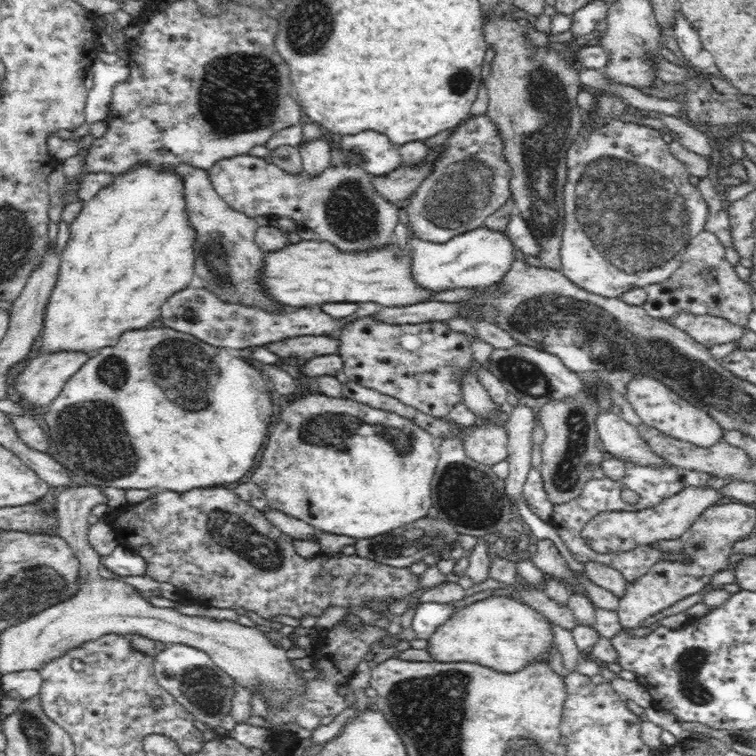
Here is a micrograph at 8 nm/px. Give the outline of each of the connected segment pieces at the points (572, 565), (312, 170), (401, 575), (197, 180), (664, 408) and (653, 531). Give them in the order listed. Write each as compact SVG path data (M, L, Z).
M523 497L516 503L516 509L518 509L518 516L520 516L523 519L523 522L528 525L533 536L535 536L539 541L551 540L556 545L556 549L558 549L558 551L561 552L561 555L566 559L568 568L575 573L581 573L584 577L587 577L584 565L573 557L573 553L559 537L556 527L554 527L551 523L538 518L534 512L528 508Z
M325 136L310 142L300 144L299 152L302 158L303 170L310 176L318 176L331 166L332 144L336 141L331 136Z
M216 485L195 488L188 492L158 491L143 502L127 503L113 510L106 518L116 532L118 546L134 551L147 562L147 575L158 582L169 582L182 592L204 594L204 600L212 600L216 608L244 608L252 610L269 620L272 616L285 614L301 618L304 614L320 616L330 605L360 606L386 612L382 600L404 598L418 590L418 576L409 567L396 568L383 565L358 555L325 554L304 558L294 551L292 538L272 525L264 512L248 505L232 489Z
M180 164L176 166L162 166L163 170L176 172L183 179L183 198L186 202L186 212L189 217L190 224L196 228L198 238L194 244L194 252L196 252L196 274L206 280L207 283L212 285L211 292L224 301L230 303L238 303L240 305L255 306L260 310L266 312L284 312L286 306L282 306L271 300L267 296L263 286L260 283L260 276L262 276L262 266L264 265L263 251L256 241L254 236L259 230L259 225L254 220L254 217L248 217L237 210L234 210L228 203L226 203L214 189L208 172L203 169L196 168L188 164Z
M636 374L626 386L626 398L641 422L671 438L708 448L723 441L723 428L704 409L690 404L651 374Z
M688 486L682 489L682 492L662 500L654 508L632 512L601 512L586 523L581 537L586 546L600 554L628 552L628 550L634 550L636 546L653 546L660 540L674 540L682 536L706 508L730 501L727 496L723 496L717 490L718 488L705 488L705 486Z

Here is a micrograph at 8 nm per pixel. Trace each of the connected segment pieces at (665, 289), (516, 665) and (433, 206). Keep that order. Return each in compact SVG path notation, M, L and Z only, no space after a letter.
M703 231L694 236L682 255L682 264L669 279L645 287L647 293L645 312L657 319L668 320L678 313L714 315L732 324L747 327L753 303L746 281L738 277L732 264L726 259L725 246L712 232Z
M490 596L468 606L456 609L456 612L437 628L429 638L427 650L434 662L473 663L490 668L497 673L516 673L531 663L548 661L550 649L555 646L550 621L536 609L526 603L502 596Z
M487 114L468 117L457 126L458 128L453 127L450 136L443 142L444 152L436 160L432 172L406 204L409 229L414 232L414 236L434 244L446 244L454 236L462 236L484 226L485 219L500 210L511 198L511 167L503 156L502 135L498 133L498 127L490 121Z

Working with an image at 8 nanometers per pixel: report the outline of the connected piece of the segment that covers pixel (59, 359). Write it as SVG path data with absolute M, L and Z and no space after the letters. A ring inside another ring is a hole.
M58 351L44 353L36 358L29 359L22 372L15 378L14 388L20 398L30 406L48 406L64 388L66 381L84 364L93 354L80 351Z

